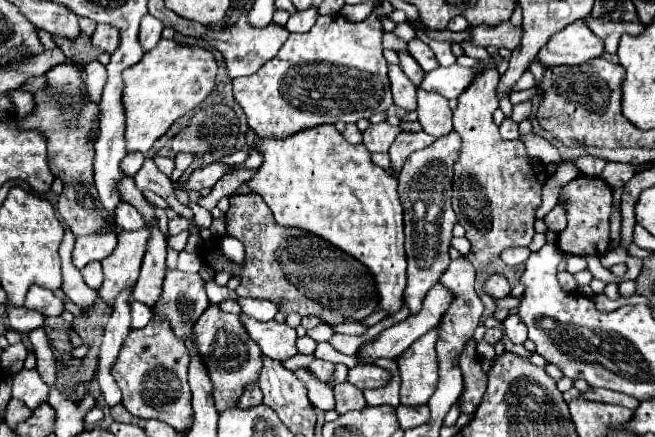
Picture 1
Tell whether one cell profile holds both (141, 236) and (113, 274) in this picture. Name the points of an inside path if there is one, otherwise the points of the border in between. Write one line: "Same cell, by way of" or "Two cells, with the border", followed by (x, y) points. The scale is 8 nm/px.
Same cell, by way of (120, 271)

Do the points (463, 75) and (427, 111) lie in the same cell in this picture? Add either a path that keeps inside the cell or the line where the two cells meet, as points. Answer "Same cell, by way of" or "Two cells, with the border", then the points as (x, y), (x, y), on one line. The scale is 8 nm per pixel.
Two cells, with the border (419, 88), (421, 89), (421, 91), (437, 92), (438, 94), (441, 94), (444, 98), (447, 98), (449, 100)

